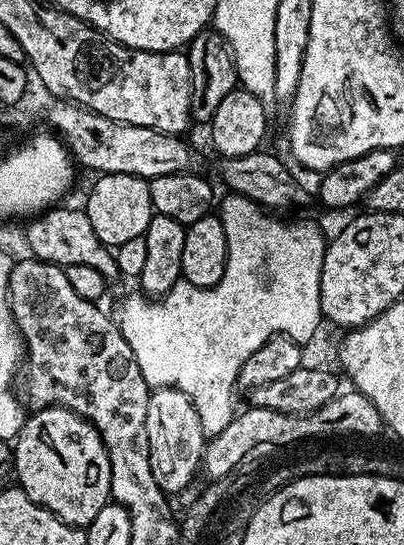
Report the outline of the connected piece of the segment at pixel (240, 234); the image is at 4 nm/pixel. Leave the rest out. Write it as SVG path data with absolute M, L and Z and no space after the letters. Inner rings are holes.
M226 194L223 200L221 197L220 208L221 204L220 215L224 226L224 238L228 238L228 258L224 266L224 278L220 278L220 282L216 282L216 286L211 288L192 286L192 282L180 279L176 282L176 286L172 286L172 290L168 290L166 296L158 299L147 298L142 294L130 296L119 306L118 316L116 312L118 329L122 331L122 337L128 342L128 346L132 346L132 354L140 366L140 374L144 374L144 382L149 384L151 389L179 388L188 399L193 400L196 410L200 414L202 433L208 438L220 434L220 430L224 430L224 426L228 426L228 422L234 420L236 415L234 388L236 389L238 384L238 372L244 366L244 362L248 362L248 358L252 358L252 354L256 354L256 350L260 350L260 346L264 346L264 342L268 342L274 336L283 335L304 345L324 324L320 306L320 274L324 266L324 254L328 240L327 237L322 237L321 230L314 224L285 224L282 220L273 220L270 217L273 215L267 209L263 208L261 204L254 203L253 200L249 200L246 196Z

